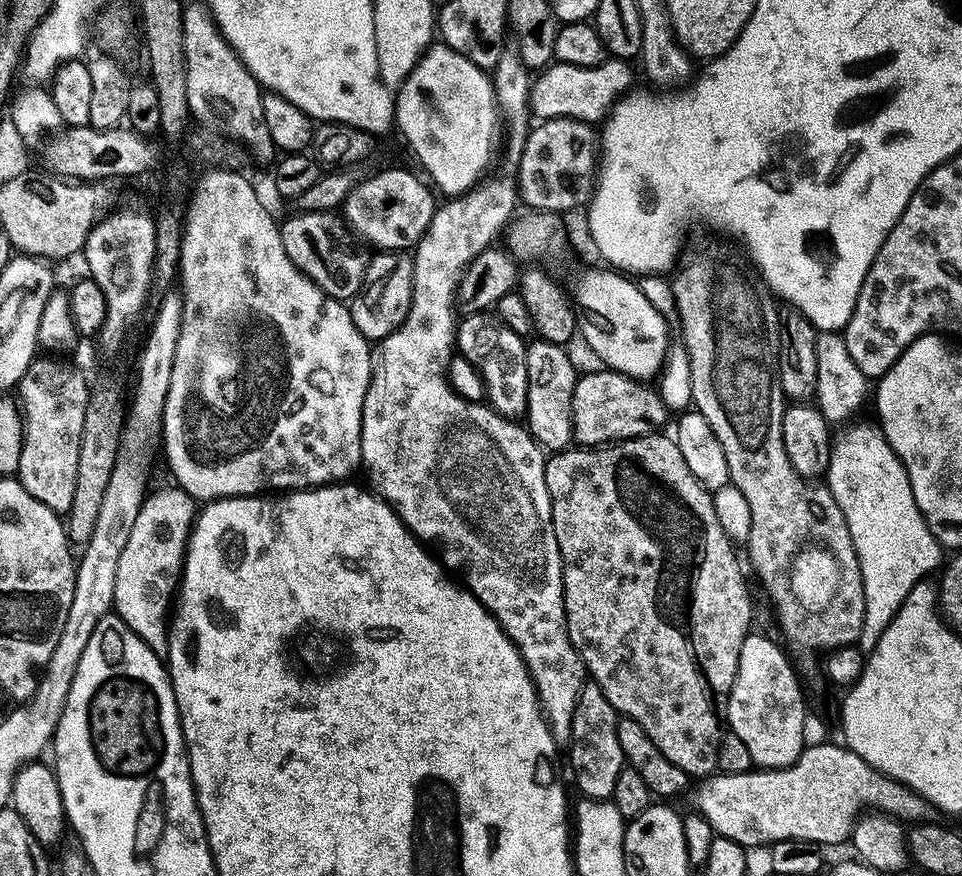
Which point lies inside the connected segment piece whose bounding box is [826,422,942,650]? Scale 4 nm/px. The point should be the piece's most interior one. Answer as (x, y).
(895, 547)

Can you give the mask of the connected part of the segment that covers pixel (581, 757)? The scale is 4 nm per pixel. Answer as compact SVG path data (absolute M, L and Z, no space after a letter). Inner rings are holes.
M585 682L580 688L567 748L572 776L580 787L579 795L590 800L611 800L618 774L622 774L626 761L622 746L618 746L618 713L596 684Z

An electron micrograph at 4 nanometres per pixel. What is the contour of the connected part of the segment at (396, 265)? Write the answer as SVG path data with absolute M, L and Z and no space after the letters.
M384 250L376 255L369 259L362 291L350 304L354 326L358 326L360 333L369 342L379 342L404 321L412 305L414 290L414 266L411 255L397 254L392 250Z

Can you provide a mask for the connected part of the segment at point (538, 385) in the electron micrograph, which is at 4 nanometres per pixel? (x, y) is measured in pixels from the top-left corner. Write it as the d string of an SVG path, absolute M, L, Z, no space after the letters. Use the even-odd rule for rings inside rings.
M539 338L527 345L526 374L528 375L528 410L526 427L533 440L544 450L563 450L573 443L572 399L578 371L568 357L569 349Z

